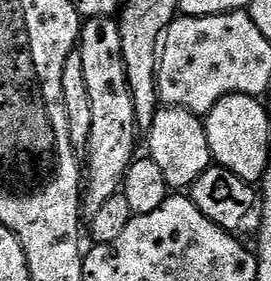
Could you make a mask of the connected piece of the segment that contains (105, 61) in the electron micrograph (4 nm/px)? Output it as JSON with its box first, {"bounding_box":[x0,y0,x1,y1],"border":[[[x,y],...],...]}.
{"bounding_box":[76,16,140,217],"border":[[[97,16],[86,20],[82,33],[78,35],[76,51],[80,54],[80,62],[84,62],[88,98],[92,98],[92,134],[90,146],[84,153],[84,191],[80,205],[81,211],[92,217],[104,202],[108,202],[108,198],[119,195],[122,179],[136,159],[134,147],[138,144],[140,129],[130,93],[130,80],[126,76],[117,19]]]}

